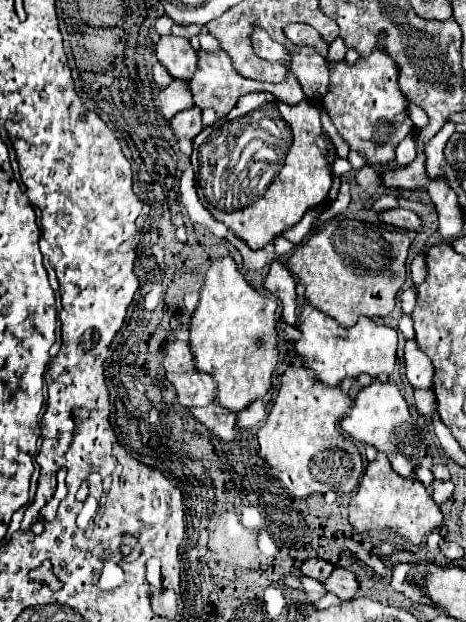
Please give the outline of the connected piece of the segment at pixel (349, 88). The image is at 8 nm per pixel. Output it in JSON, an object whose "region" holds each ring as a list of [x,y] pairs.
{"region":[[[380,32],[374,52],[354,64],[340,60],[330,68],[328,92],[320,98],[338,134],[350,146],[364,154],[372,166],[386,166],[396,158],[396,146],[414,134],[414,124],[408,116],[408,98],[398,84],[398,64],[386,52],[386,32]]]}

